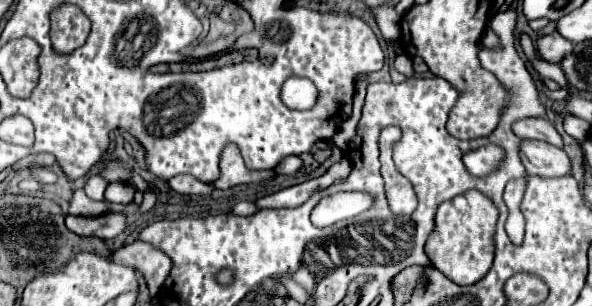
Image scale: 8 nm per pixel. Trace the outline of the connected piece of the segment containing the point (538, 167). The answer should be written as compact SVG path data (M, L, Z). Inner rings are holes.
M524 140L522 142L522 164L526 166L528 176L540 178L562 178L570 176L570 158L564 150L544 144L538 140Z

